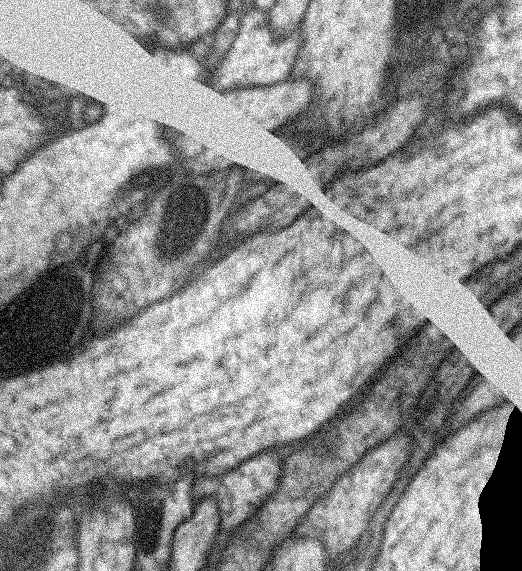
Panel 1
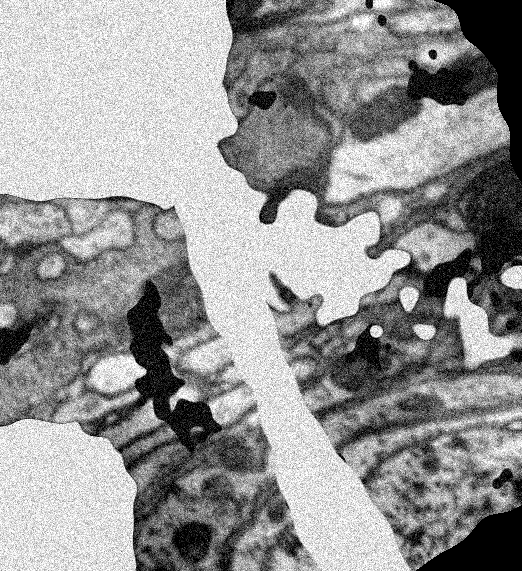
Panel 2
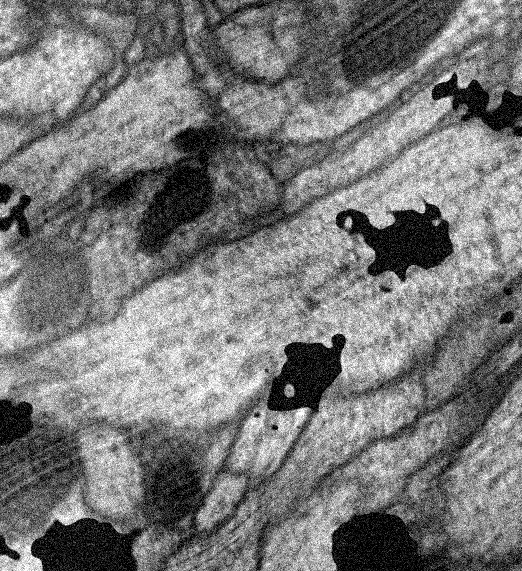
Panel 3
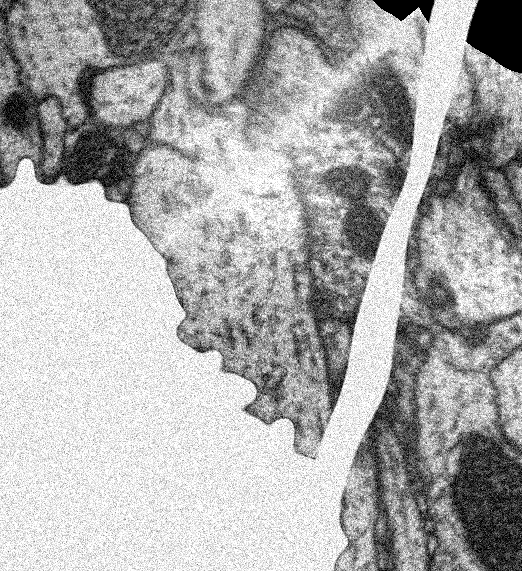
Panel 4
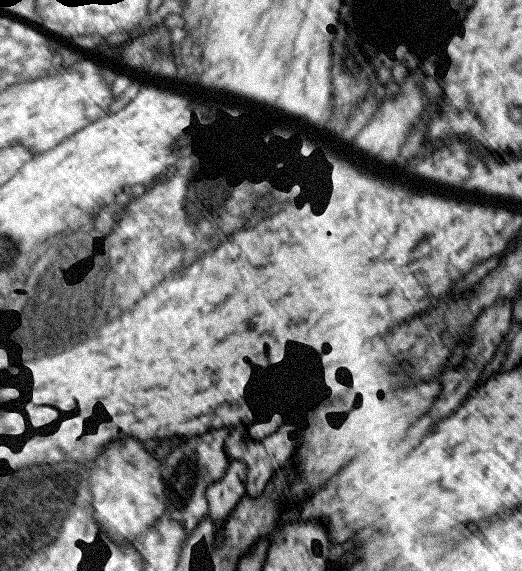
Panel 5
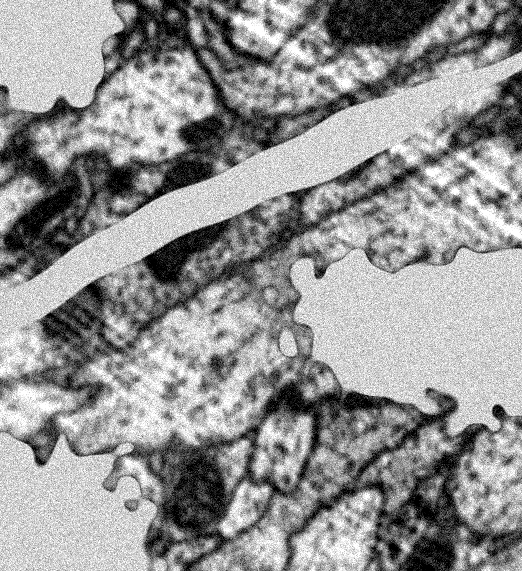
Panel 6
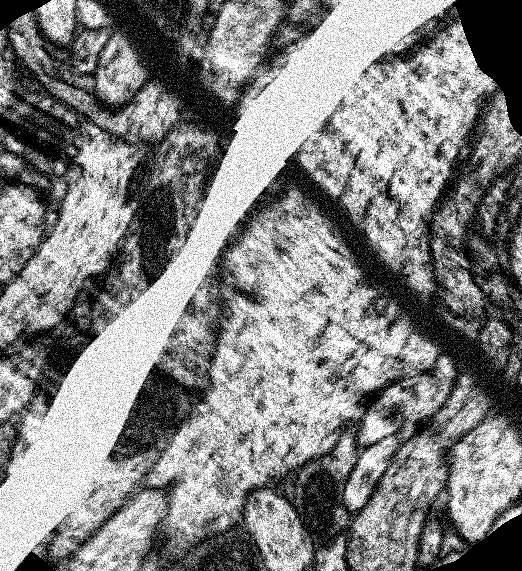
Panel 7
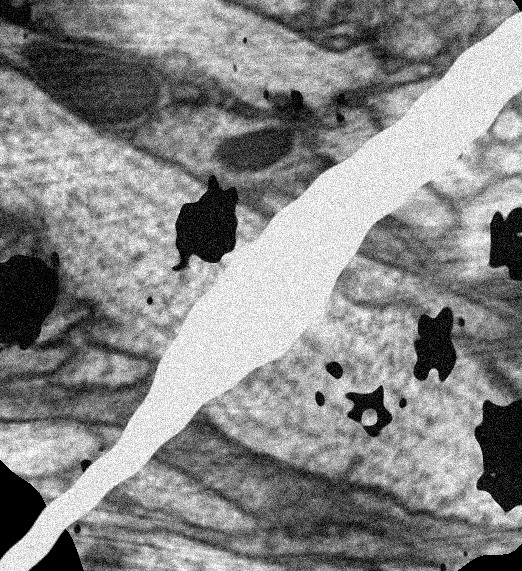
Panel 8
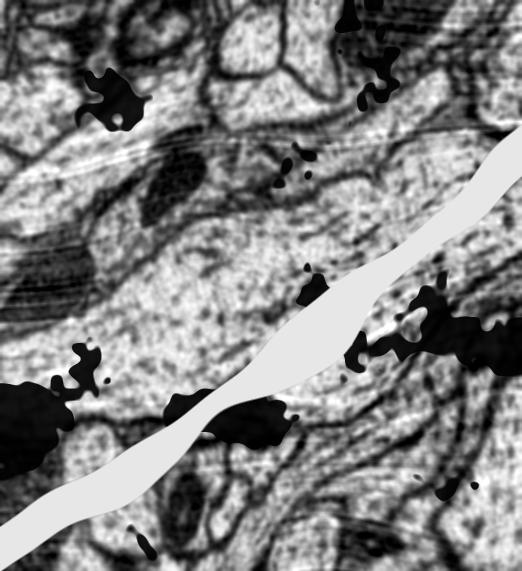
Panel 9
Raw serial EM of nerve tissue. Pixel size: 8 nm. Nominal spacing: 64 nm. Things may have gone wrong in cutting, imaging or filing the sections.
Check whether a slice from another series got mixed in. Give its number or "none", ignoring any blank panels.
2

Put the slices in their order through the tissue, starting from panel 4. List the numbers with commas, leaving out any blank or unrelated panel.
4, 6, 3, 7, 9, 5, 8, 1

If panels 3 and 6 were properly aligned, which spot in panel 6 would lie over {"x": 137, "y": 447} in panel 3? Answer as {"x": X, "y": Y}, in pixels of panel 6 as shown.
{"x": 155, "y": 474}

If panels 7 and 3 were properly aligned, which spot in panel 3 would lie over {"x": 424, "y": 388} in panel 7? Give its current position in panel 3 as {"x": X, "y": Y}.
{"x": 276, "y": 435}

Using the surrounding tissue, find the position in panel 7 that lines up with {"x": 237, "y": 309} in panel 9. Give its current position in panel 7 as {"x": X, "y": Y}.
{"x": 341, "y": 335}

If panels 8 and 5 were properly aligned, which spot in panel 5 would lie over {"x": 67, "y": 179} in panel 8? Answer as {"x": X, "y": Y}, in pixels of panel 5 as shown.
{"x": 111, "y": 394}

